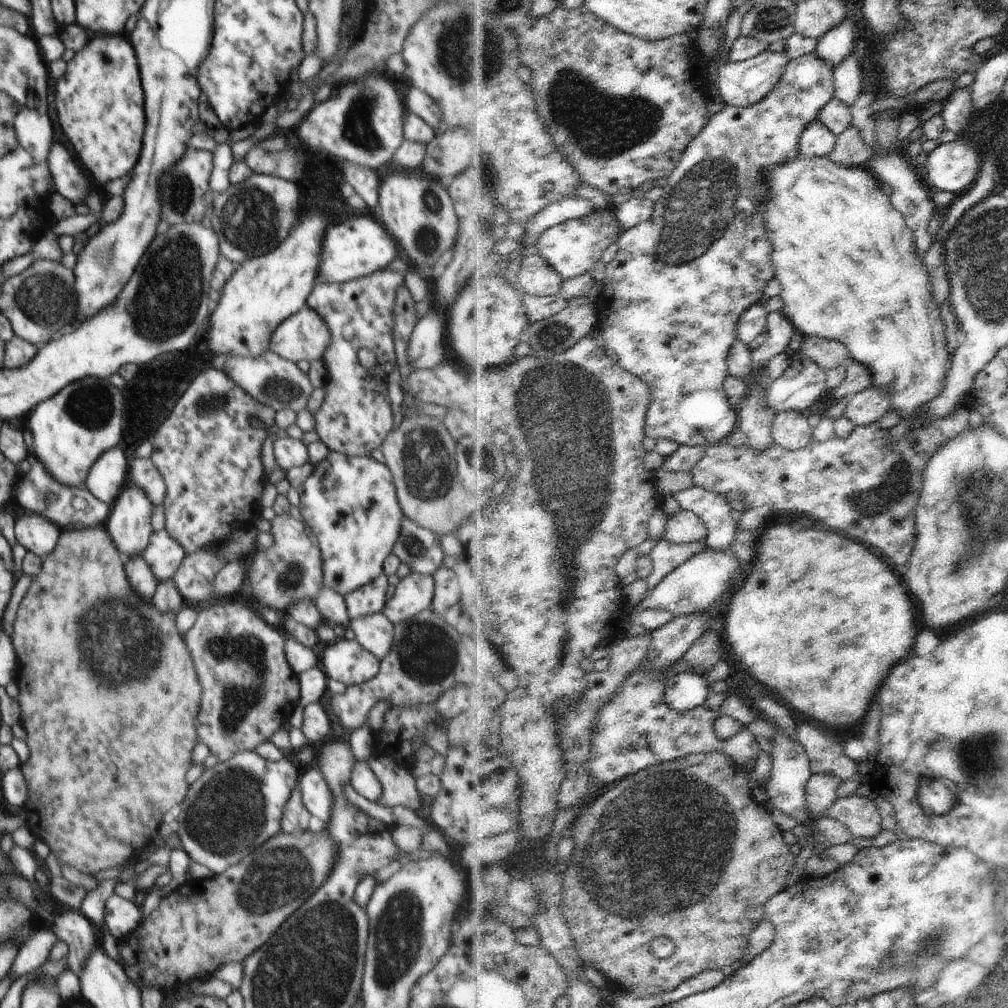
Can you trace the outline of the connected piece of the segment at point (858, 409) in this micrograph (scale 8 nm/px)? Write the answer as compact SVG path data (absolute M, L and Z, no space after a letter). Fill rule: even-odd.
M870 387L849 400L844 414L856 422L856 426L872 426L882 420L892 406L892 394L882 387Z

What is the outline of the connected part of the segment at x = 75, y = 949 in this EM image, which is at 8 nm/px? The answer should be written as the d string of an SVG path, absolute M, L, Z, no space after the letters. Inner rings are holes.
M66 910L58 912L56 916L49 918L54 920L50 926L54 928L54 934L68 944L68 968L74 972L80 970L82 958L86 952L92 950L96 938L94 938L94 928L90 921L79 910Z

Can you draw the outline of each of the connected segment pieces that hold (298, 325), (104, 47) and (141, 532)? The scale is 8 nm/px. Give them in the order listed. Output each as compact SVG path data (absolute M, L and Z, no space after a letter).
M306 305L276 328L268 351L294 363L323 360L330 340L326 322Z
M98 36L98 38L90 39L90 42L86 43L86 46L75 52L74 57L67 62L68 68L66 68L66 74L63 74L56 82L56 108L58 122L66 134L66 138L70 141L70 144L76 150L76 156L80 158L80 162L84 164L84 168L90 172L92 178L96 180L101 186L106 185L106 182L114 180L114 178L122 178L126 174L132 172L132 168L136 166L138 162L138 156L140 156L140 150L142 150L142 132L144 132L144 92L142 92L142 86L140 86L140 72L138 72L138 64L136 64L136 54L134 54L134 48L128 40L128 36Z
M126 483L120 496L111 505L110 516L104 523L118 552L125 558L141 556L153 533L152 502L138 486Z

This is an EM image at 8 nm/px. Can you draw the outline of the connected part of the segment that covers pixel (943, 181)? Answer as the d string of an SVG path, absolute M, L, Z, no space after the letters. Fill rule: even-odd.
M952 141L937 146L925 162L926 182L938 188L962 194L976 180L978 168L983 165L983 152L975 150L970 142Z

